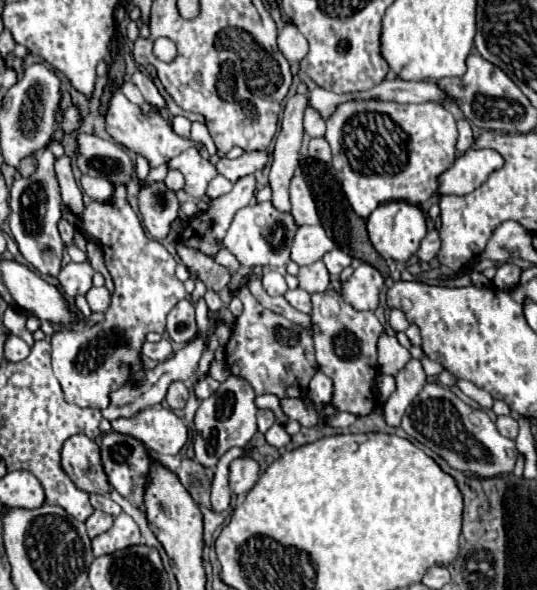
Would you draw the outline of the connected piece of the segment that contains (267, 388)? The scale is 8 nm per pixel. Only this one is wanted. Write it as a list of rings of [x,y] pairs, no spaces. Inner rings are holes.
[[[241,288],[237,296],[243,302],[243,312],[235,320],[231,340],[225,346],[229,372],[249,380],[255,394],[273,394],[279,400],[305,396],[309,380],[317,372],[313,338],[301,326],[289,322],[281,314],[263,308],[247,288]]]

